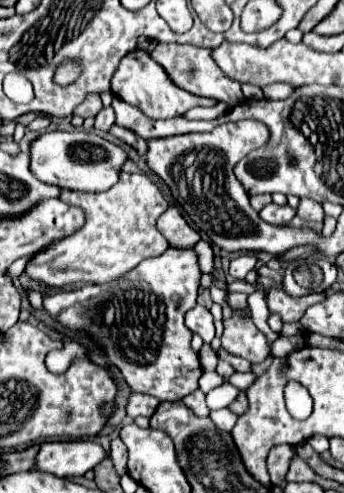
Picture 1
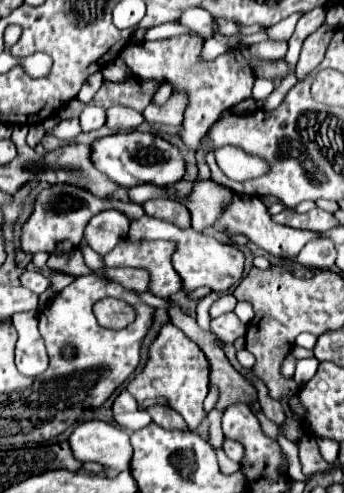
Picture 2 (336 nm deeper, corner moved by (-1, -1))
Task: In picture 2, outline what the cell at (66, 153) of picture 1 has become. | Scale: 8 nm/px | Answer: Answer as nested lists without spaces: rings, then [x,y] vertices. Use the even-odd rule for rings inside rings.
[[[118,132],[104,136],[92,144],[92,162],[100,172],[110,176],[112,182],[120,186],[140,186],[140,184],[154,184],[154,186],[168,186],[186,174],[186,162],[176,146],[166,142],[164,138],[152,132]]]

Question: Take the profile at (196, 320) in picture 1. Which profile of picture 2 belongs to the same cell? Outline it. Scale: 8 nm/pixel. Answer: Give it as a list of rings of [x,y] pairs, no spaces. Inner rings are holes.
[[[228,312],[228,314],[218,316],[218,318],[212,322],[212,332],[224,342],[224,352],[226,352],[226,358],[232,362],[232,366],[234,366],[238,372],[246,372],[246,370],[238,364],[238,360],[236,360],[236,348],[234,348],[234,342],[246,334],[246,326],[238,320],[238,316],[236,316],[234,312]]]

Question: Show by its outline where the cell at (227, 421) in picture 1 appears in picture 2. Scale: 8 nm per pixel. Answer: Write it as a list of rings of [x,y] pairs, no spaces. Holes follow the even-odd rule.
[[[224,440],[224,452],[226,452],[226,456],[230,458],[230,460],[234,460],[234,462],[242,462],[242,458],[244,458],[244,448],[242,446],[238,446],[238,442],[234,442],[234,440]]]

